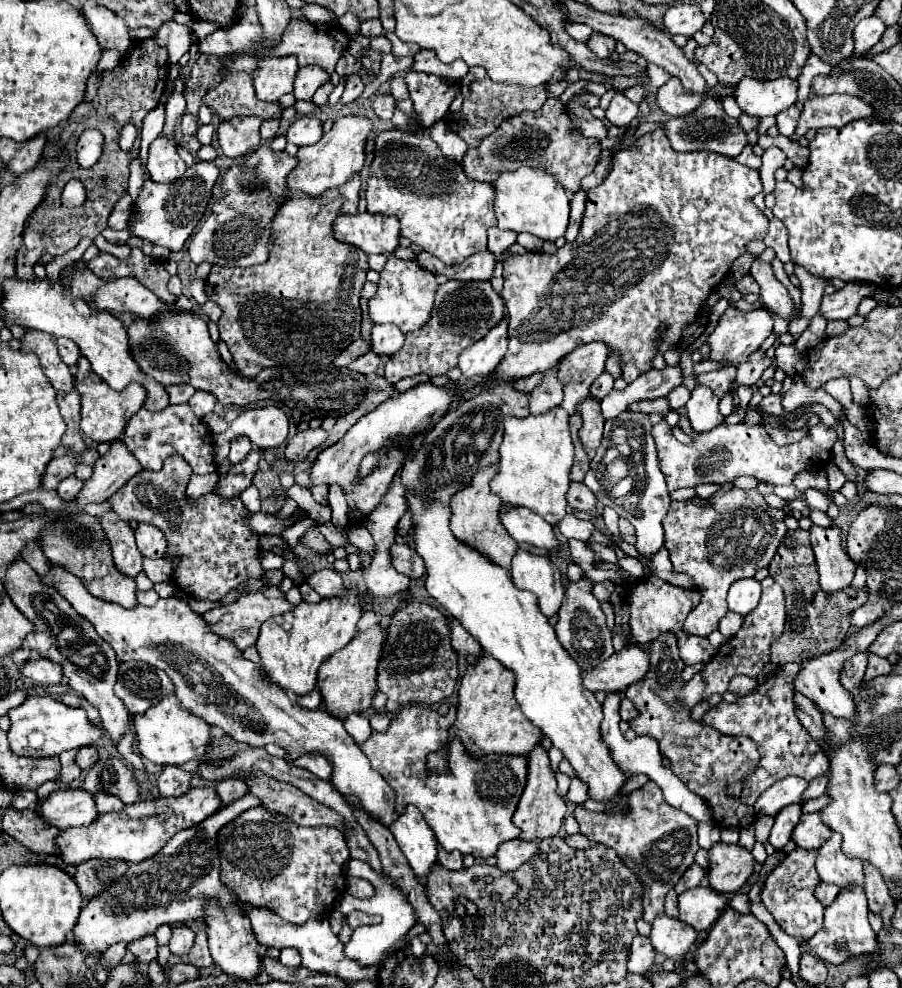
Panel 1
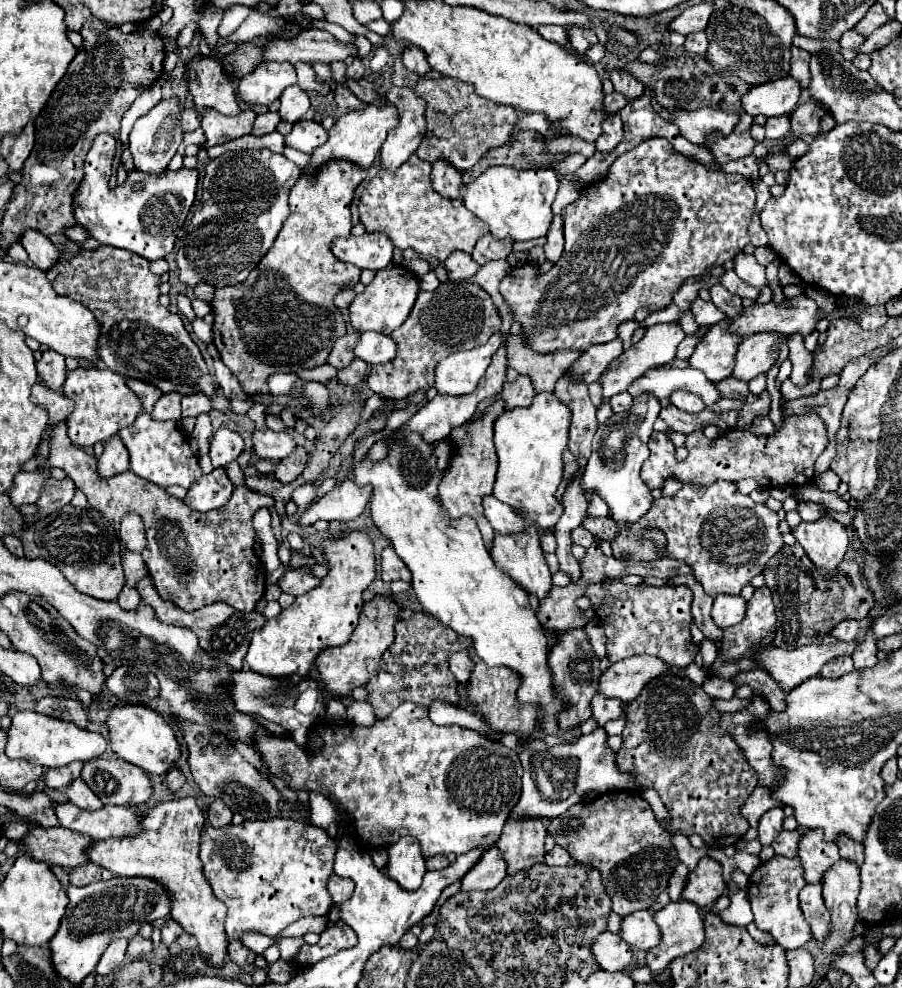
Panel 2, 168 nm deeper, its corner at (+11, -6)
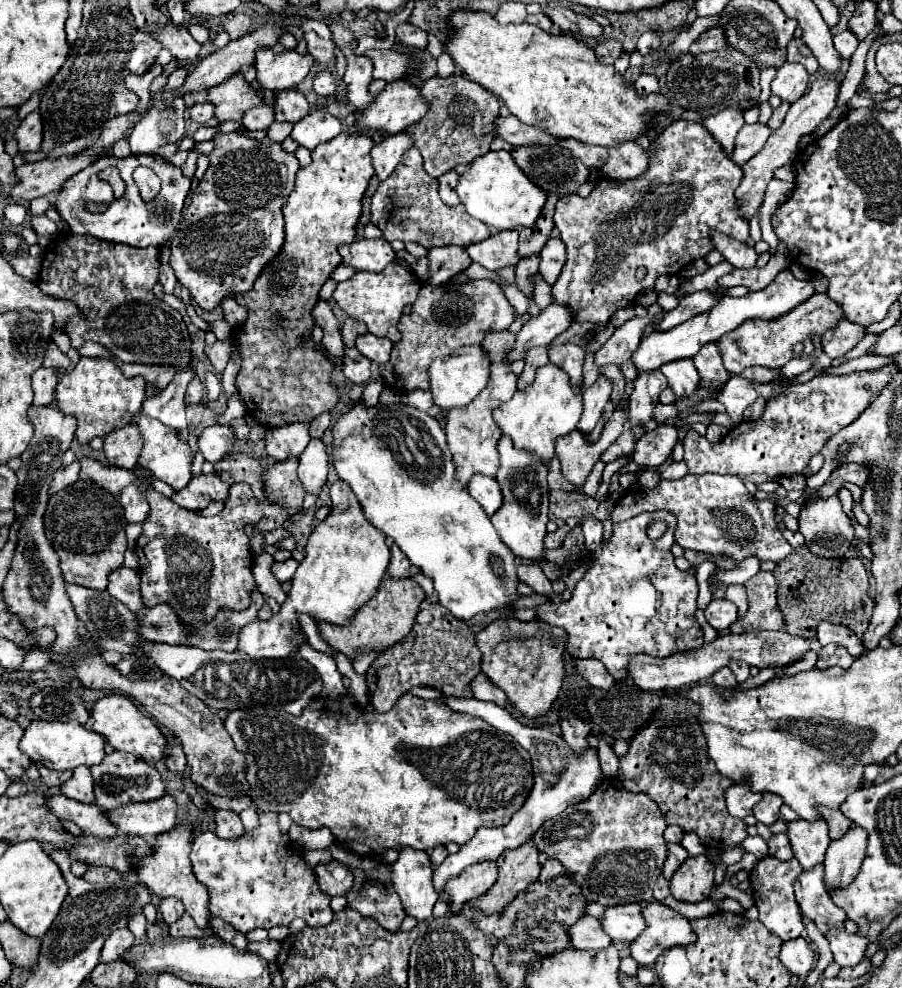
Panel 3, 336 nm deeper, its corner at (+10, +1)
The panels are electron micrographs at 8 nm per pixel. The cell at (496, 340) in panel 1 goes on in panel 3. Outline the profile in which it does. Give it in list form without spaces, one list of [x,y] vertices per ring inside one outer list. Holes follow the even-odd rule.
[[[468,345],[458,349],[456,355],[436,359],[428,369],[428,377],[430,377],[430,393],[434,397],[434,405],[438,405],[444,411],[454,407],[466,407],[486,387],[488,357],[480,351],[480,345]]]

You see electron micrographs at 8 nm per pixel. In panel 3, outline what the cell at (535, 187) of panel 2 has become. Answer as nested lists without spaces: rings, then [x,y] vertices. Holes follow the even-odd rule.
[[[488,151],[486,155],[480,155],[480,159],[474,159],[470,163],[470,169],[460,175],[456,193],[474,219],[486,223],[496,231],[512,229],[516,225],[534,225],[546,203],[546,191],[536,187],[520,171],[508,151]]]

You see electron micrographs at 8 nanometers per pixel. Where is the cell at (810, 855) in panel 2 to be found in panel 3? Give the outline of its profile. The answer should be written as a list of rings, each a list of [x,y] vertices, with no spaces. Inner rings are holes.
[[[794,819],[786,823],[786,835],[792,845],[794,857],[800,861],[804,869],[810,869],[824,861],[830,837],[828,837],[828,825],[824,819],[816,821],[804,821]]]

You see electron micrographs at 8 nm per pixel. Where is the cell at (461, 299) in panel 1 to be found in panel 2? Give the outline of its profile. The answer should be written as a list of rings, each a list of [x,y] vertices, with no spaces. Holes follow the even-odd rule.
[[[441,282],[433,292],[419,292],[409,318],[391,334],[391,338],[397,342],[397,356],[387,364],[371,368],[367,384],[373,392],[387,400],[399,400],[411,392],[427,390],[433,386],[435,366],[439,360],[453,352],[485,344],[491,334],[499,332],[499,326],[499,312],[491,296],[481,286],[471,282]]]

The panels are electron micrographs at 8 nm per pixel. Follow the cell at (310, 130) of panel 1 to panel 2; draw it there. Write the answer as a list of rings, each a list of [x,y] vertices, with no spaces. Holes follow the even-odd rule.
[[[299,120],[293,124],[293,130],[285,136],[285,144],[311,154],[313,148],[317,148],[319,144],[323,144],[327,140],[327,130],[313,122],[313,120]]]

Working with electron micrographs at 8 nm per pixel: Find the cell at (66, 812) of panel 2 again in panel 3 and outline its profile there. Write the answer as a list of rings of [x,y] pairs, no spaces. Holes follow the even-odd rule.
[[[164,795],[148,803],[128,803],[108,811],[108,817],[122,835],[156,837],[176,827],[176,813],[178,803],[170,795]]]

